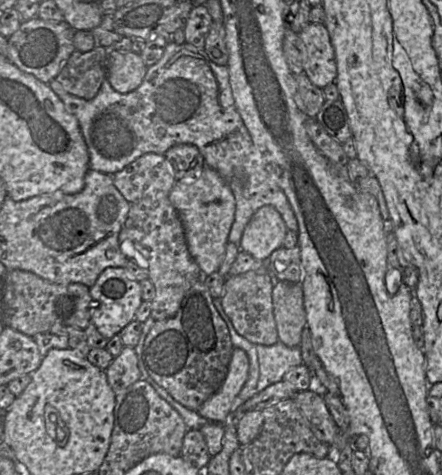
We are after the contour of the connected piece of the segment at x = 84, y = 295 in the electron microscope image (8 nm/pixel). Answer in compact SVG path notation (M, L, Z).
M12 270L5 275L3 282L3 320L5 326L27 336L49 332L54 324L74 326L82 330L91 322L89 287L80 283L59 285L51 283L34 273Z

